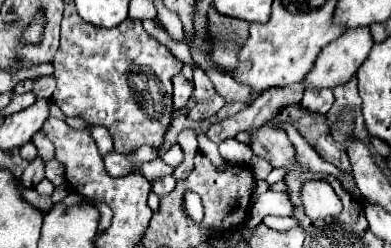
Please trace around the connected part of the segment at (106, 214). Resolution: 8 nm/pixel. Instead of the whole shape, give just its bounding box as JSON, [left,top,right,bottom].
[93,202,113,232]

